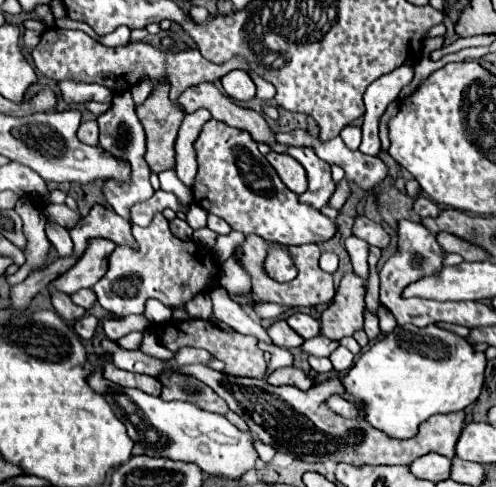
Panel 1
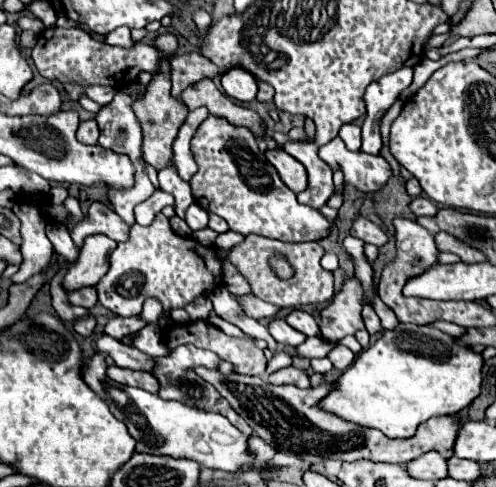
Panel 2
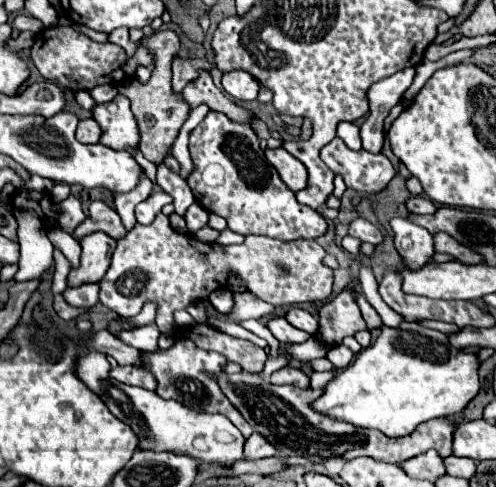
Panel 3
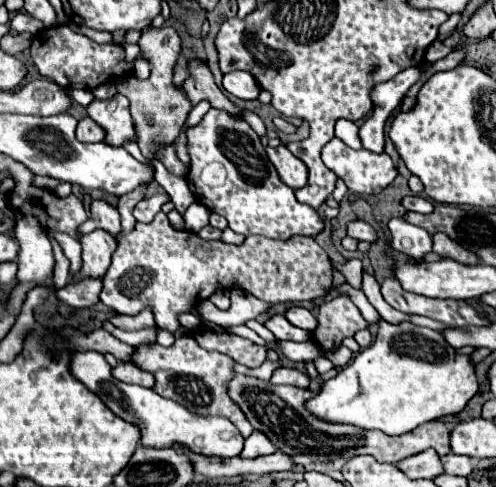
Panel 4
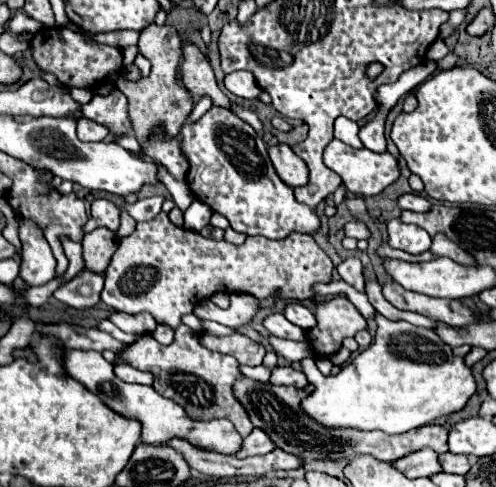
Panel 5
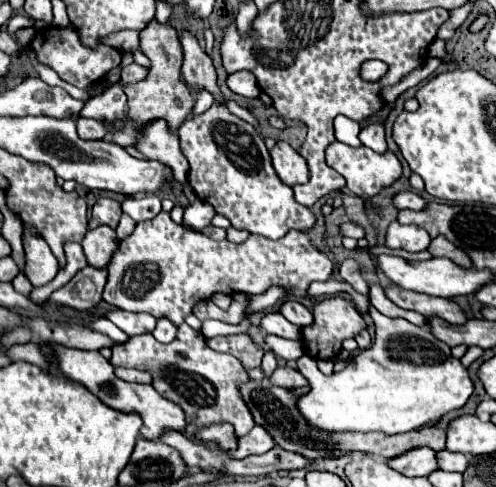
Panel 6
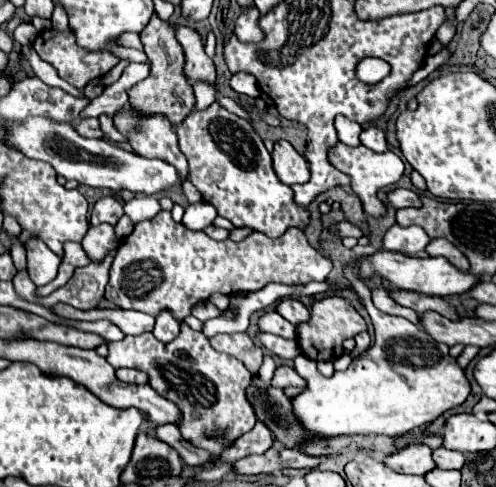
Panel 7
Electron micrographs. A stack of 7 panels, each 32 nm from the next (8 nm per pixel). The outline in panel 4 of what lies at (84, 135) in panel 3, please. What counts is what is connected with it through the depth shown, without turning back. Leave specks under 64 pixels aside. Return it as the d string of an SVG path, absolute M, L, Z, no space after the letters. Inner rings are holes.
M82 118L76 128L76 138L80 142L100 142L104 140L104 130L92 118Z

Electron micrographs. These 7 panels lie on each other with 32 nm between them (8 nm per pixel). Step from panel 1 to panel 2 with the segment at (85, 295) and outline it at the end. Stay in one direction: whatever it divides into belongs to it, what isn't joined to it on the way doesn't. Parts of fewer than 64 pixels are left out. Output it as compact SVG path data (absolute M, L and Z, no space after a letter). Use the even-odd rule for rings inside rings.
M80 288L74 292L68 292L68 298L74 306L84 306L84 308L92 308L98 302L94 288Z

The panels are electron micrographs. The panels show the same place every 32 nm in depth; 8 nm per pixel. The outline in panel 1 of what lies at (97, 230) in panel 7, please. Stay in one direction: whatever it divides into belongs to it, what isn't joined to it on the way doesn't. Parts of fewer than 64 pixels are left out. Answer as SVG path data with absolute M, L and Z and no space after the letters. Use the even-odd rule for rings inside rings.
M90 240L84 256L78 260L76 266L70 268L70 272L54 280L54 288L68 296L82 288L92 288L106 274L108 258L114 248L116 244L112 244L110 240Z

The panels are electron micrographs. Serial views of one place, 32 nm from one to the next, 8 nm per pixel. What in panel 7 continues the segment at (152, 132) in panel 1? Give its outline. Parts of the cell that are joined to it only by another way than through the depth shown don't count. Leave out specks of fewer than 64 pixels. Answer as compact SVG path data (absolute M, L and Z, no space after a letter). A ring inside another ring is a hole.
M156 14L152 16L148 28L144 28L140 32L140 40L142 40L144 52L150 58L152 66L150 66L150 76L144 78L142 82L134 84L128 90L128 104L136 114L142 114L142 116L162 114L176 126L194 108L194 92L192 92L192 86L188 84L188 80L184 76L184 52L182 52L182 46L176 40L174 28L168 22L158 20Z

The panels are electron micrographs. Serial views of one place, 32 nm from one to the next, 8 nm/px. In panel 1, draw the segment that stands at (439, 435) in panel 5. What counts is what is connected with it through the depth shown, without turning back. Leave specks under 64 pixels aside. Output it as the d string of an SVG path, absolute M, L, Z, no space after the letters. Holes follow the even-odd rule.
M190 364L186 368L172 368L172 370L208 384L218 396L222 396L222 400L226 400L232 412L244 418L256 440L272 446L278 452L292 454L304 462L332 460L332 462L346 462L352 466L364 466L364 464L392 466L392 464L412 464L416 458L430 452L442 454L452 460L456 454L456 440L460 438L466 420L466 414L462 410L452 414L430 416L428 420L424 420L424 424L420 424L420 430L414 438L396 440L380 432L378 428L372 428L366 420L348 420L336 412L330 412L330 408L326 406L328 396L332 394L344 396L344 384L340 384L340 378L318 382L310 390L302 392L296 386L270 386L266 380L226 376L204 364Z

